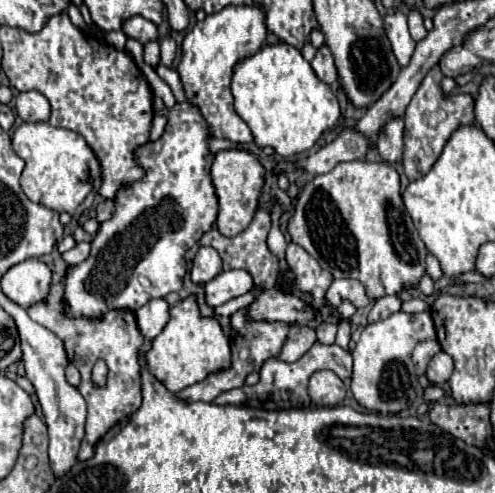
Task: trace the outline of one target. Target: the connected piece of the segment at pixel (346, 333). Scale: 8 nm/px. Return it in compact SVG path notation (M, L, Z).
M340 320L340 328L338 328L336 342L342 344L342 348L346 352L350 352L350 348L348 348L348 342L350 342L350 324L348 324L348 320Z

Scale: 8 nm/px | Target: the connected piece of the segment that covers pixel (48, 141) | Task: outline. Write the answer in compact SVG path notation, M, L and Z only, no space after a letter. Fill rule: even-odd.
M24 122L14 130L12 136L14 152L26 162L26 168L20 178L24 194L32 202L40 202L46 208L56 212L78 214L84 200L94 196L102 184L100 162L88 146L88 142L72 130L54 128L48 122Z

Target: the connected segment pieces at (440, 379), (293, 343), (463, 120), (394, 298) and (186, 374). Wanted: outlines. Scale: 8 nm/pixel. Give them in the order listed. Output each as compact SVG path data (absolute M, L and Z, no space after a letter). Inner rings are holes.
M438 352L426 368L426 378L432 384L440 386L440 384L446 384L450 376L452 376L452 358L446 352Z
M290 326L290 334L280 350L280 360L296 362L300 360L316 342L316 334L308 326Z
M434 66L426 74L424 82L420 84L418 92L414 94L404 114L404 124L406 124L404 128L404 148L406 148L404 150L404 174L408 176L410 182L418 180L434 166L446 140L458 126L474 124L474 100L468 94L444 98L440 90L440 80L442 80L442 72L438 66Z
M390 294L390 296L382 296L380 300L376 300L376 304L372 306L370 314L368 314L368 322L376 322L382 318L388 318L390 314L398 312L402 306L402 298L400 294Z
M190 296L170 308L170 322L154 338L146 360L156 380L160 380L170 392L176 394L186 386L204 380L204 376L220 372L220 368L228 368L228 356L232 356L230 340L222 332L220 324L214 318L202 318L194 296Z

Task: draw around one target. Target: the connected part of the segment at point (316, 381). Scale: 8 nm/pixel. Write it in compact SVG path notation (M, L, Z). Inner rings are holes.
M320 370L310 378L308 392L318 406L336 406L346 396L344 382L332 370Z

